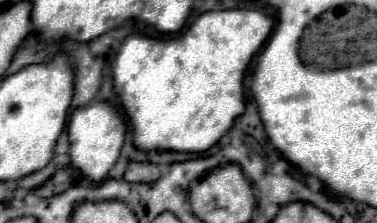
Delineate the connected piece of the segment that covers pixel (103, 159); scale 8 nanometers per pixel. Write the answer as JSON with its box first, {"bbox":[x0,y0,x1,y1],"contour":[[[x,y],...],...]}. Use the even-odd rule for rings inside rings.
{"bbox":[67,102,125,182],"contour":[[[95,102],[89,106],[77,108],[77,110],[73,110],[73,114],[69,118],[67,134],[69,134],[71,166],[77,168],[91,182],[105,180],[107,172],[117,162],[119,150],[125,140],[125,122],[119,118],[117,110],[107,102]]]}

